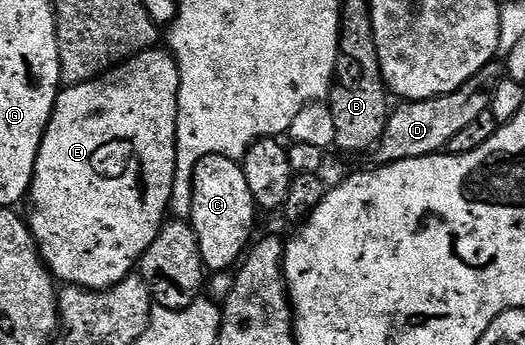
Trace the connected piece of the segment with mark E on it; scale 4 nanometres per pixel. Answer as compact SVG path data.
M155 46L148 52L142 52L134 56L125 64L119 64L117 68L99 76L96 80L89 80L83 84L71 84L63 87L58 94L58 101L50 115L50 121L46 127L46 133L42 139L42 145L36 158L34 177L30 183L28 193L28 205L30 204L30 216L28 223L30 235L38 244L38 250L42 254L42 260L50 269L55 281L66 286L76 288L89 288L92 292L103 292L106 288L115 288L126 276L131 275L139 267L148 246L156 238L156 234L162 229L167 219L166 207L170 204L170 195L174 192L176 181L176 158L178 157L178 95L180 94L180 74L178 64L169 51Z

